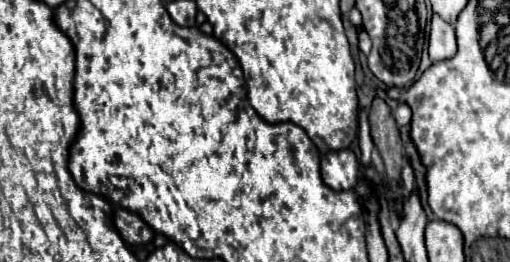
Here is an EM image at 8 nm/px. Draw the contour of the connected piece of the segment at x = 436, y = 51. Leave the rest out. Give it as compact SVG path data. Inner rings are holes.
M439 16L431 18L431 32L429 32L429 58L431 62L441 62L453 58L457 52L455 44L455 30L451 24L441 20Z

